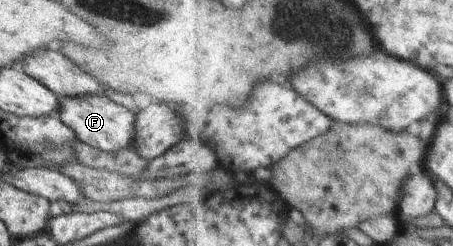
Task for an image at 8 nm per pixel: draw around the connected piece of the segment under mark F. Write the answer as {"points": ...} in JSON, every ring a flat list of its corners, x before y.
{"points":[[102,94,58,101,60,108,59,113,56,111,56,117,63,125,72,129,81,143,110,154,131,149,135,137,135,111,116,105]]}

